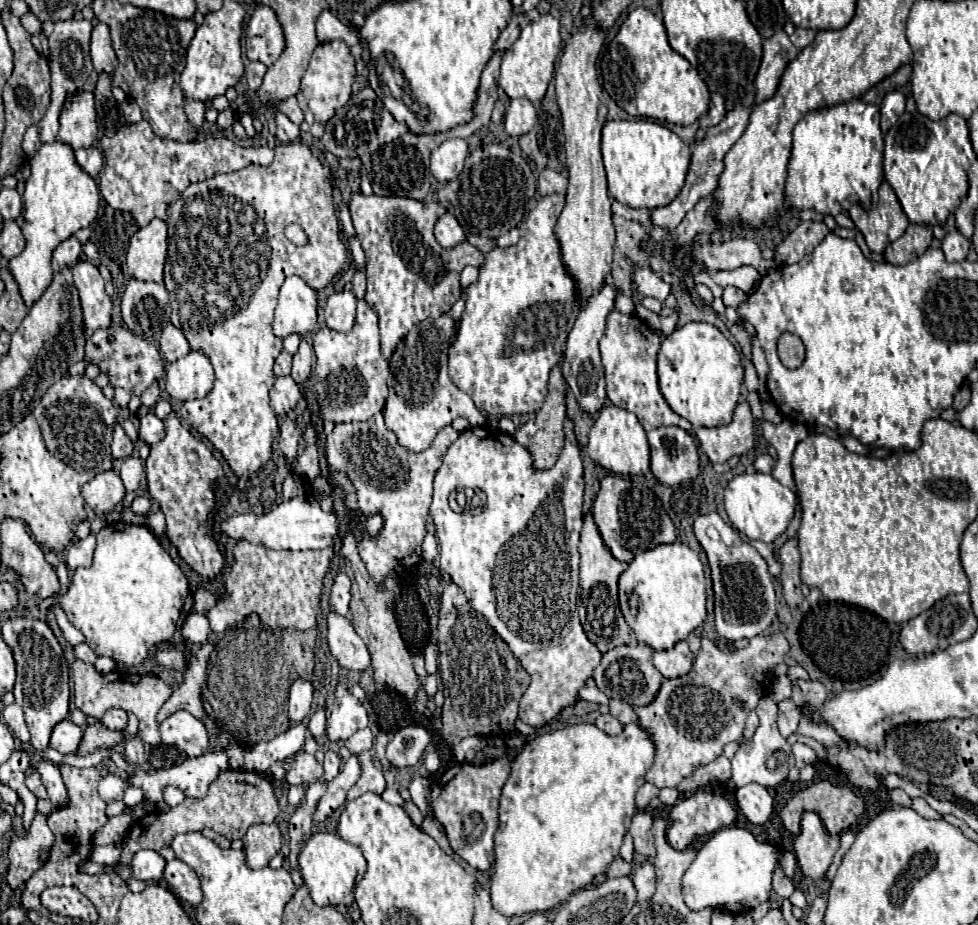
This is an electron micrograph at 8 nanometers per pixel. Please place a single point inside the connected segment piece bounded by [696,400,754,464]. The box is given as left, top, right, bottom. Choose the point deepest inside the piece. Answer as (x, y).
(720, 444)

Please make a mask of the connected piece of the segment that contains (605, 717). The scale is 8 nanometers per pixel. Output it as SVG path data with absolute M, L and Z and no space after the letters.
M600 714L594 724L596 724L600 730L604 730L606 734L610 734L610 736L622 732L622 724L620 724L612 714Z

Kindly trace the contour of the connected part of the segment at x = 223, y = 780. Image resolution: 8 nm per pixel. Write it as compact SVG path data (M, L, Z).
M226 770L220 774L208 790L204 800L186 798L182 804L170 808L168 812L150 812L142 820L138 820L124 840L122 862L128 864L132 856L142 850L160 850L162 846L170 846L176 834L196 832L204 828L212 828L218 834L224 834L230 840L238 840L252 824L272 824L278 814L278 802L272 790L272 784L266 776L256 772L242 772L242 770Z

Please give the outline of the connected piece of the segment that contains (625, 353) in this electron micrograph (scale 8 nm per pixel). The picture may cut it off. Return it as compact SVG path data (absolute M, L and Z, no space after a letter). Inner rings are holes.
M616 308L608 314L608 324L600 340L608 400L618 408L624 408L636 414L646 432L660 426L678 426L678 428L684 428L686 432L692 432L692 424L688 420L682 420L676 412L672 412L672 408L666 404L658 388L656 354L658 354L660 342L662 342L662 336L652 332L638 316L622 314Z

